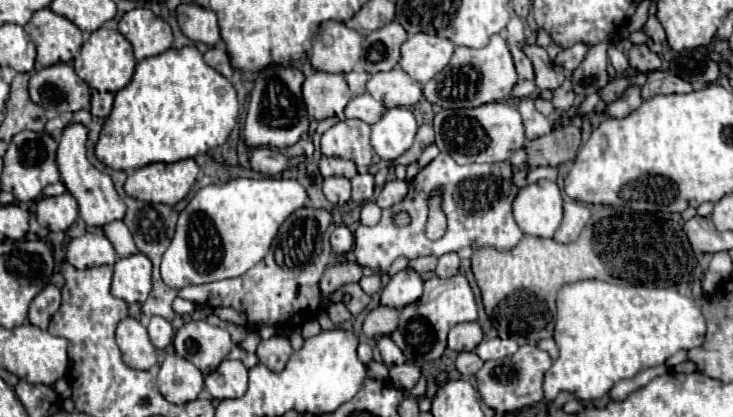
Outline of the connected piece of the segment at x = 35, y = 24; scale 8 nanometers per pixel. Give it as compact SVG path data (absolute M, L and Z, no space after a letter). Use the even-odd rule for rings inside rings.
M49 7L33 13L27 31L37 47L37 61L43 67L71 63L83 45L83 33L79 27L67 17L53 13Z

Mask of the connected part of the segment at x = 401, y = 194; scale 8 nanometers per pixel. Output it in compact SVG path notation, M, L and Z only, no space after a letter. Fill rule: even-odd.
M389 181L389 183L385 183L385 187L383 187L383 191L379 193L379 197L377 197L377 205L381 207L381 209L387 209L387 207L393 207L393 205L397 205L397 203L401 203L403 199L405 199L405 195L407 195L407 189L409 189L409 185L405 183L405 181Z

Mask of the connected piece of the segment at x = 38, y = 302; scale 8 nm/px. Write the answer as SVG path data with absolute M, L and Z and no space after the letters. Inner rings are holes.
M47 285L33 301L29 307L29 321L39 327L39 329L47 329L51 315L55 315L55 311L59 311L61 307L61 291L55 285Z

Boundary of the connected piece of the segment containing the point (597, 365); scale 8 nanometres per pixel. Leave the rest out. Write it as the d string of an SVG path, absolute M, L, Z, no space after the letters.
M587 279L587 281L577 281L577 283L571 283L571 285L563 285L559 295L557 295L557 323L555 323L555 343L559 347L559 359L551 365L551 369L545 373L545 383L543 383L543 389L545 389L545 401L553 401L561 391L569 391L573 393L575 397L583 399L583 401L589 401L589 399L601 399L603 395L609 393L609 389L621 381L621 379L633 379L639 371L643 369L649 369L649 367L657 367L657 365L663 365L671 355L675 355L677 351L681 349L693 349L693 347L701 347L703 345L703 339L705 339L705 319L701 315L701 309L695 305L697 301L689 299L689 297L683 297L675 287L663 287L663 289L657 289L657 287L627 287L627 285L611 285L607 281L599 281L599 279Z

